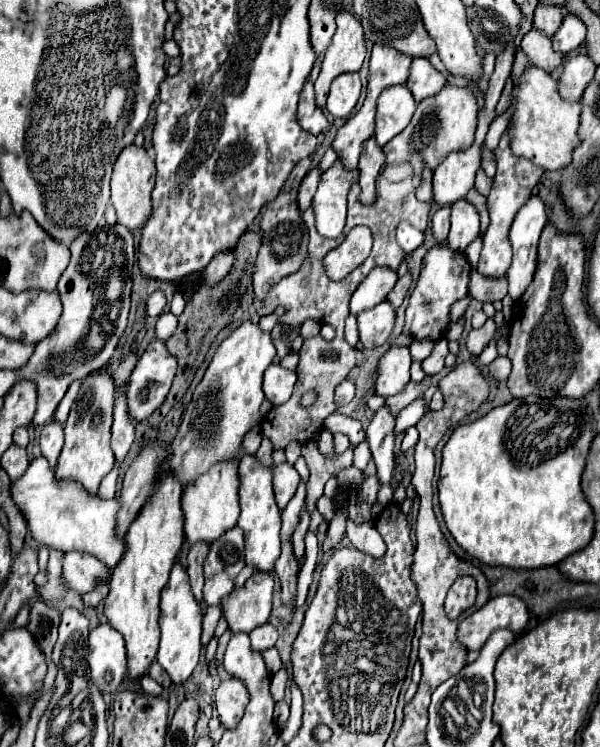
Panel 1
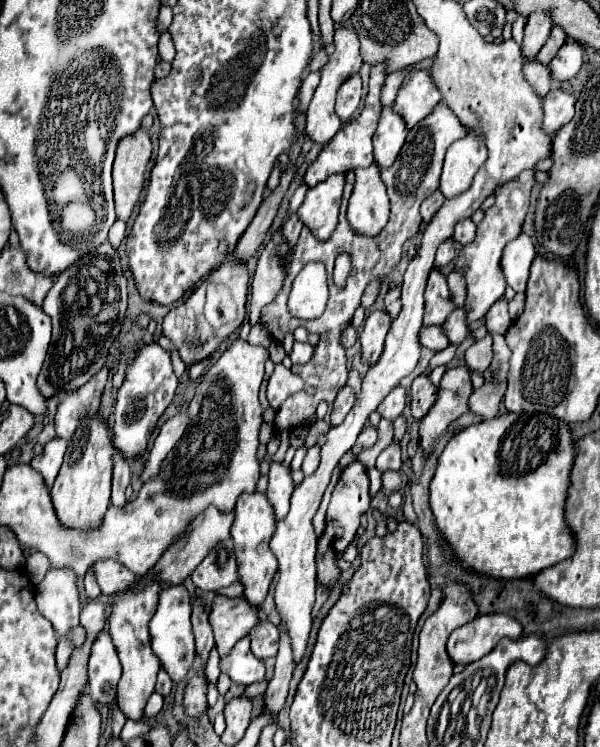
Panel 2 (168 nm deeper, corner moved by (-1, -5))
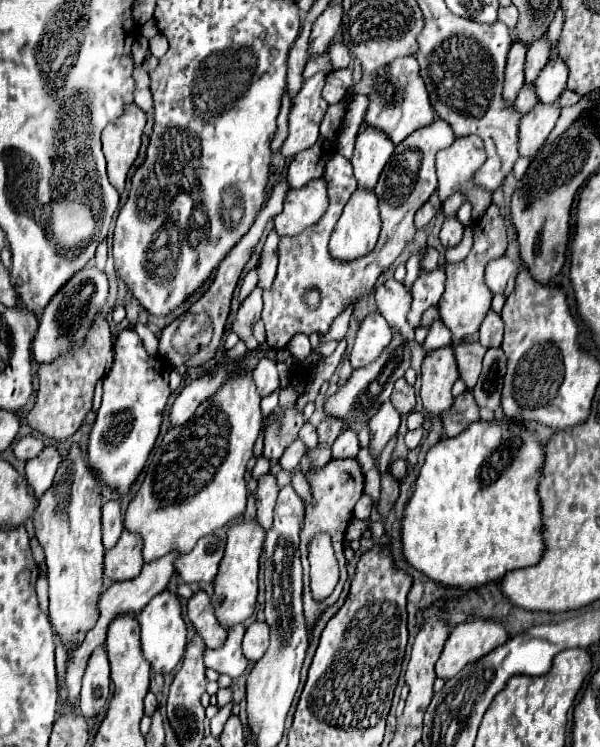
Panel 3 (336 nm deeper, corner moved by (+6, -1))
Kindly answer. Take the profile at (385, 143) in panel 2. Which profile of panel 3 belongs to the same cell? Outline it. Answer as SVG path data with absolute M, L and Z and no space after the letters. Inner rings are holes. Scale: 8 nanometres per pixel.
M364 128L358 134L354 156L350 162L354 166L354 176L360 188L374 188L392 152L394 142L386 136L386 132L378 128Z

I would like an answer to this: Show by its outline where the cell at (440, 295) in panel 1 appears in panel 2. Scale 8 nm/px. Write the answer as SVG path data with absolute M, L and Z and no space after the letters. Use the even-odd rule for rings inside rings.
M433 270L425 288L423 326L441 326L441 322L445 322L445 318L455 310L449 296L451 290L447 286L447 278L439 270Z

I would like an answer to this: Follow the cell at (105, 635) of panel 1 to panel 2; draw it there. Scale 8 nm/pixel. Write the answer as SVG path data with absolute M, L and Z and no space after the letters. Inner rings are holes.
M107 630L97 636L89 658L89 694L95 704L111 704L117 696L121 664Z

